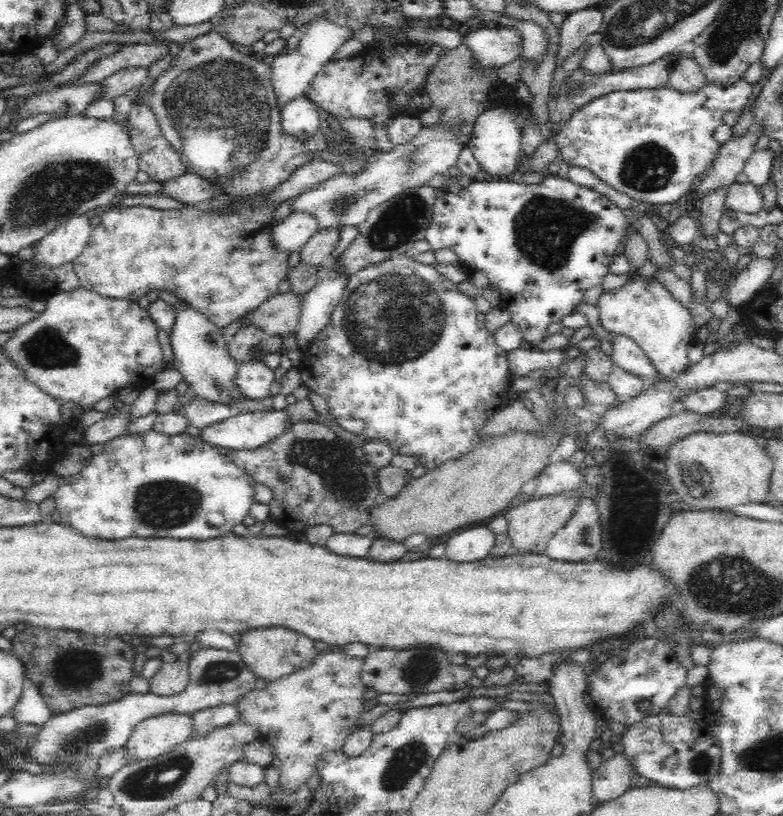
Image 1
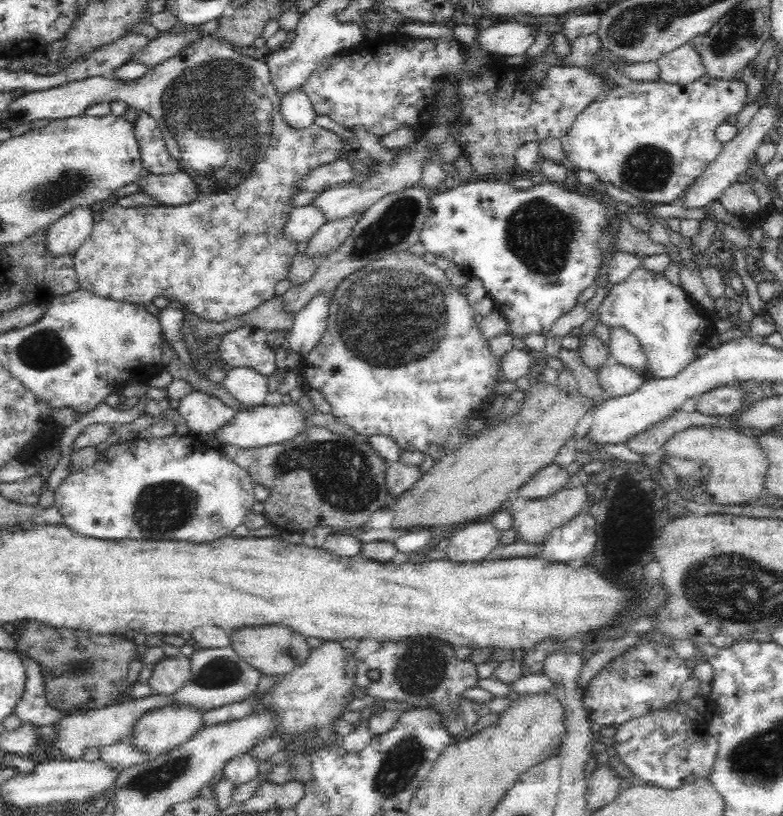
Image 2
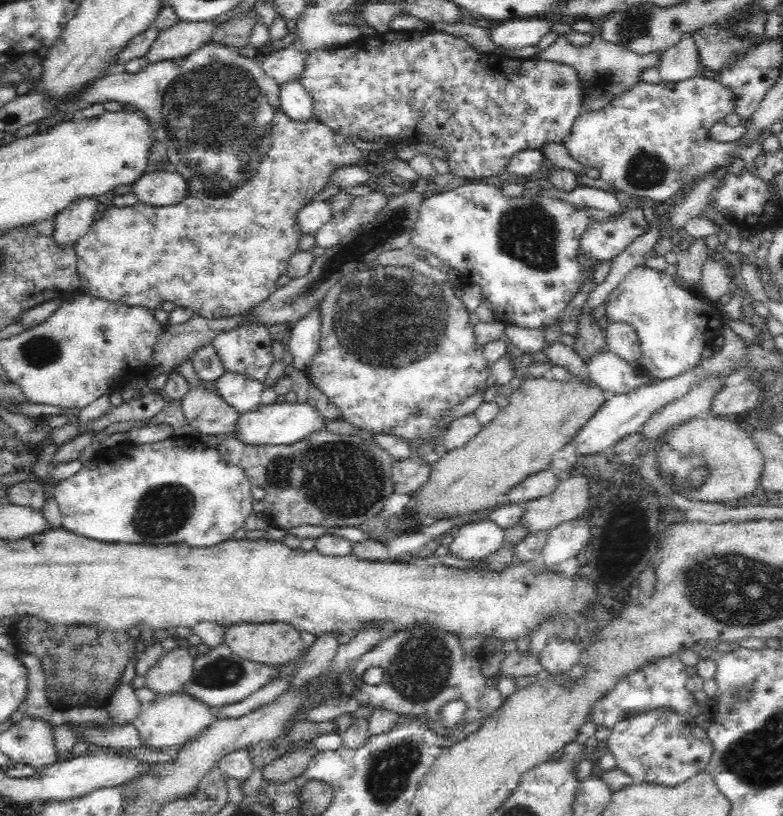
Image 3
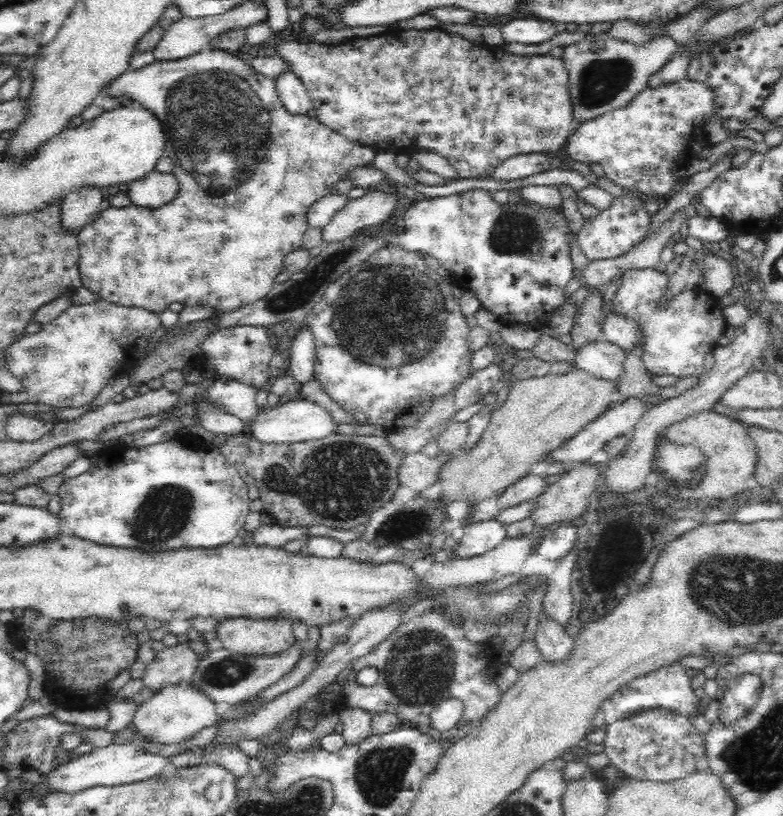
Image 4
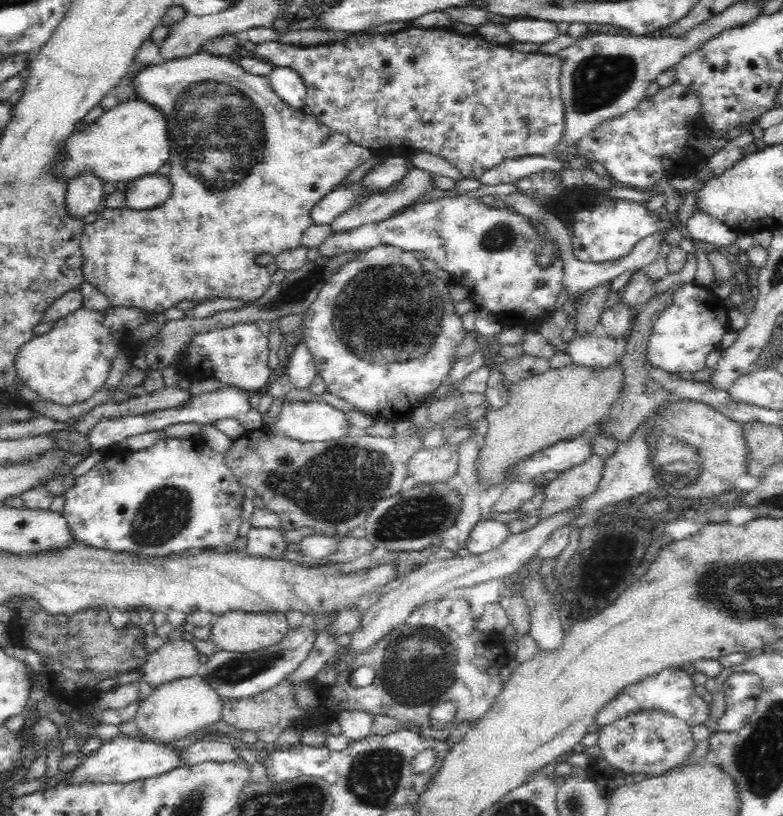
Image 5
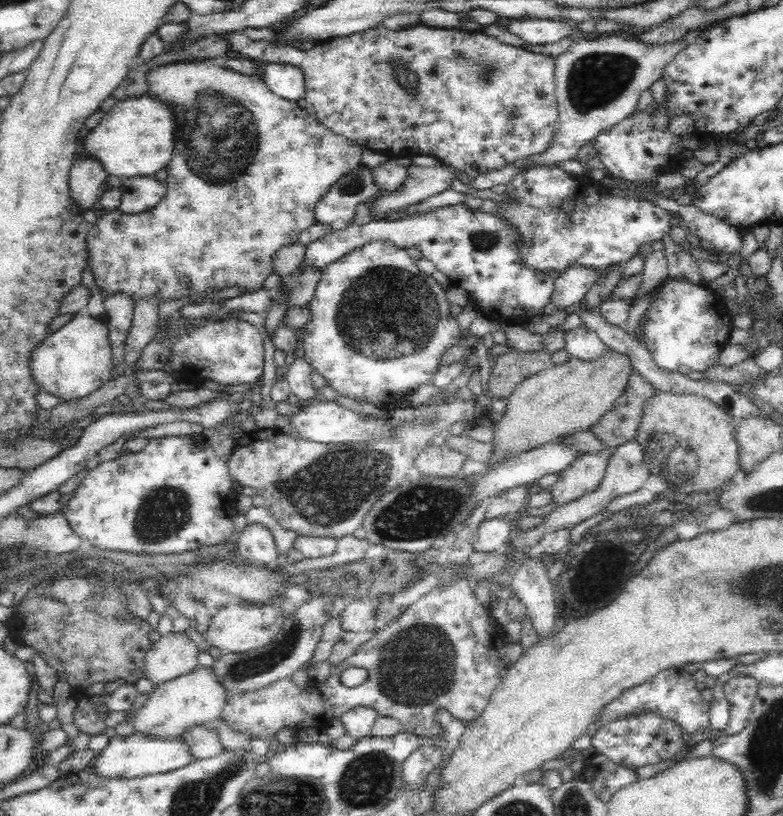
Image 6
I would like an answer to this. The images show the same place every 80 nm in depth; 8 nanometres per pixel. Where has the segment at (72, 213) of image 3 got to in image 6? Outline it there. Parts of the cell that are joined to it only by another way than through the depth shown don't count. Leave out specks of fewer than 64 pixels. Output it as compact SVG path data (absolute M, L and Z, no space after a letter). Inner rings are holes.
M76 159L69 174L69 195L82 211L99 211L99 200L107 187L106 171L98 159Z

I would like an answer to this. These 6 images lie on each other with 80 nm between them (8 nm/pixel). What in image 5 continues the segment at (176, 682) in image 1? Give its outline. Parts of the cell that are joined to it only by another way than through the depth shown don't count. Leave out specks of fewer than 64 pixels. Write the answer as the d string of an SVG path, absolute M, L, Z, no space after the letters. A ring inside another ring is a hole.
M183 639L165 641L156 652L147 655L147 661L142 666L142 681L148 683L152 688L156 688L165 682L172 682L179 678L190 678L198 675L201 668L200 653L196 651L194 644Z

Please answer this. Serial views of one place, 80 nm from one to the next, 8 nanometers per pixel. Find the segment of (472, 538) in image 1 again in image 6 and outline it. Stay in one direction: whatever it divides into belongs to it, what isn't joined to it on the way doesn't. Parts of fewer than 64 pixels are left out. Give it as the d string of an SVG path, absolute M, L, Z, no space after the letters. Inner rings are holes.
M485 519L477 527L477 538L472 539L473 550L488 553L501 549L510 538L510 526L504 519Z

